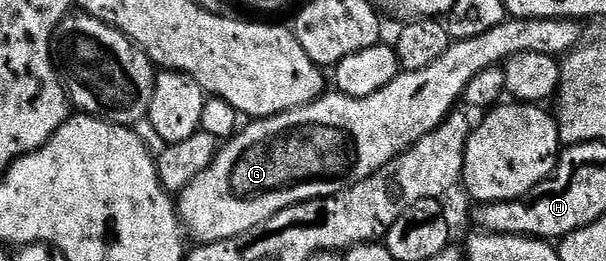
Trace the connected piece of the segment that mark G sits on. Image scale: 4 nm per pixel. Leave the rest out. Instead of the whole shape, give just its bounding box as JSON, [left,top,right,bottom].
[178,17,584,244]

